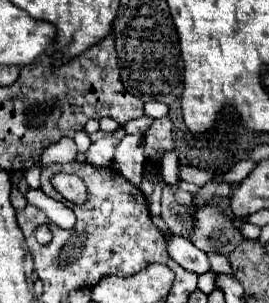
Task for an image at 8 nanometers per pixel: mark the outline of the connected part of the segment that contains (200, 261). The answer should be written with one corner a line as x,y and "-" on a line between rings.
152,217
152,221
160,229
160,233
168,239
168,253
176,263
180,263
180,267
184,267
184,269
188,269
196,275
210,271
210,261
208,261
206,253
196,249
188,239
172,235
170,229
166,227
166,223
160,217

